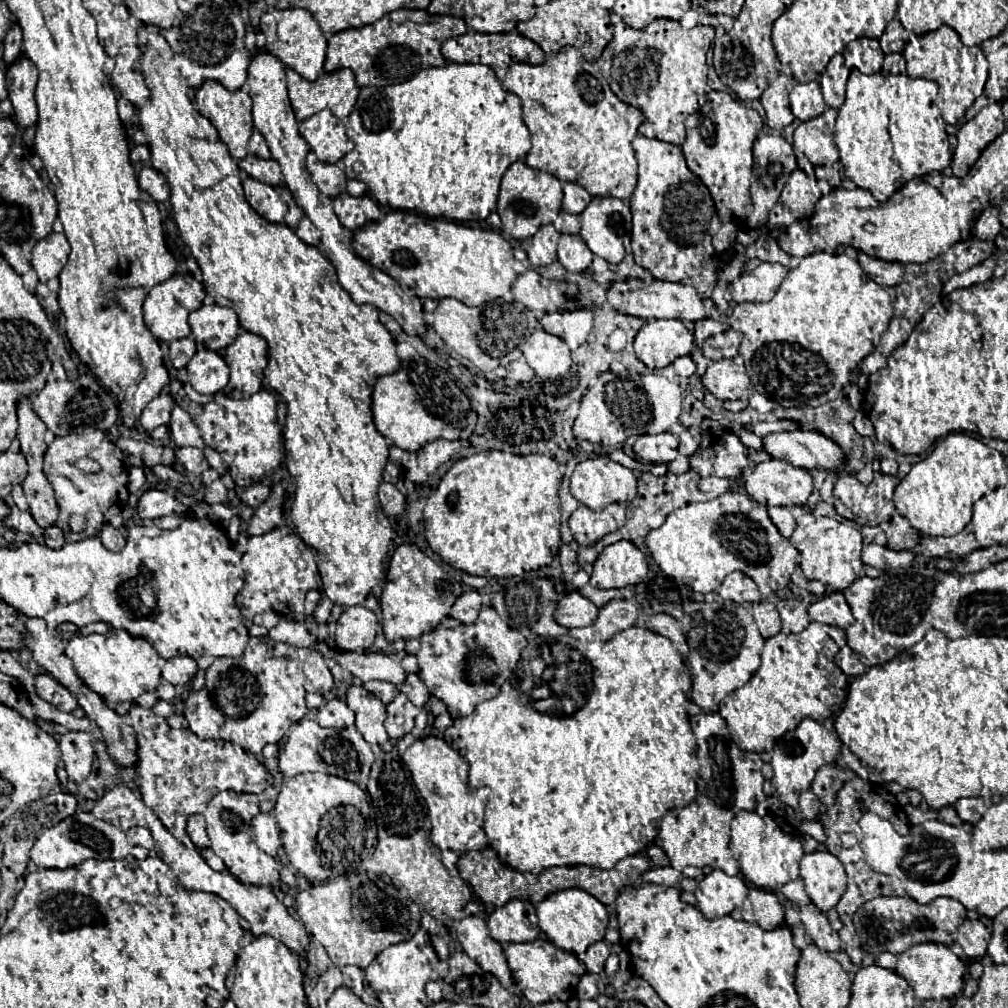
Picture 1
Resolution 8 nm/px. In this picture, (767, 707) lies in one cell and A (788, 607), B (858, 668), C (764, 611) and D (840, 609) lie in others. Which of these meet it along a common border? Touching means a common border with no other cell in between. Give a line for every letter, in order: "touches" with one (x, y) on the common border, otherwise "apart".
A: touches (796, 633)
B: touches (838, 666)
C: touches (773, 635)
D: touches (824, 623)

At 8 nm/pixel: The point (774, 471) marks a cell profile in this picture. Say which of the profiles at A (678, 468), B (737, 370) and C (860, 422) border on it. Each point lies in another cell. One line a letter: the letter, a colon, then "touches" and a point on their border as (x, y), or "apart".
A: apart
B: apart
C: apart

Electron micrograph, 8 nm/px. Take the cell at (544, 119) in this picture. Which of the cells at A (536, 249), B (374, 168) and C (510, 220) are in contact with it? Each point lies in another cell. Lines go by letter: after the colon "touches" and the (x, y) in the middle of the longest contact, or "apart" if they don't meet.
A: apart
B: touches (520, 115)
C: touches (542, 170)

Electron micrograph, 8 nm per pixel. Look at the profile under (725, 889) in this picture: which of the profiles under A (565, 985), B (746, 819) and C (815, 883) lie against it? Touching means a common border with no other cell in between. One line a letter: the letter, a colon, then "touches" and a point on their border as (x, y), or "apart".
A: apart
B: touches (744, 880)
C: apart

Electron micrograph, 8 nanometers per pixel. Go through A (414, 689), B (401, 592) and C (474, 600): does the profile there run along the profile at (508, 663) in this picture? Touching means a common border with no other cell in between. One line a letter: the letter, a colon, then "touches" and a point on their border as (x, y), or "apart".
A: touches (423, 682)
B: touches (433, 629)
C: touches (467, 624)

